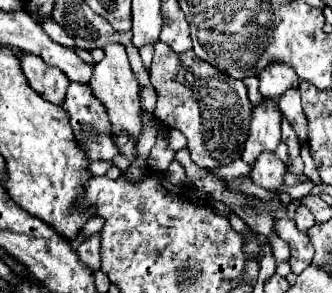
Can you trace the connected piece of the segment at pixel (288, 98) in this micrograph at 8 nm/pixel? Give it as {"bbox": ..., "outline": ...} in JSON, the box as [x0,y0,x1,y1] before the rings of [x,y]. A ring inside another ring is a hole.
{"bbox":[278,89,308,147],"outline":[[[292,89],[292,91],[284,93],[284,95],[278,99],[278,105],[280,105],[280,111],[284,113],[284,117],[292,123],[292,127],[294,127],[294,131],[296,131],[296,135],[298,135],[300,147],[308,145],[308,123],[306,123],[308,119],[304,117],[298,89]]]}

